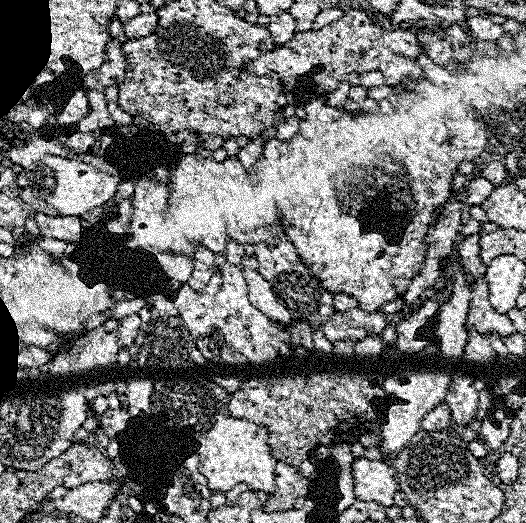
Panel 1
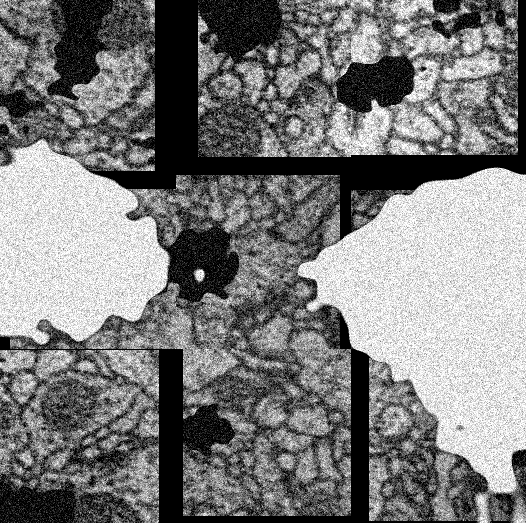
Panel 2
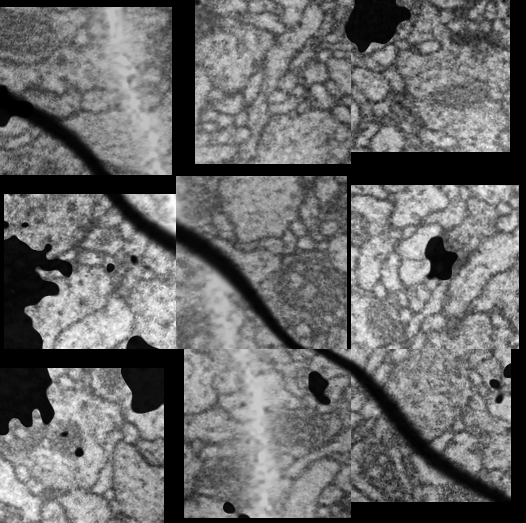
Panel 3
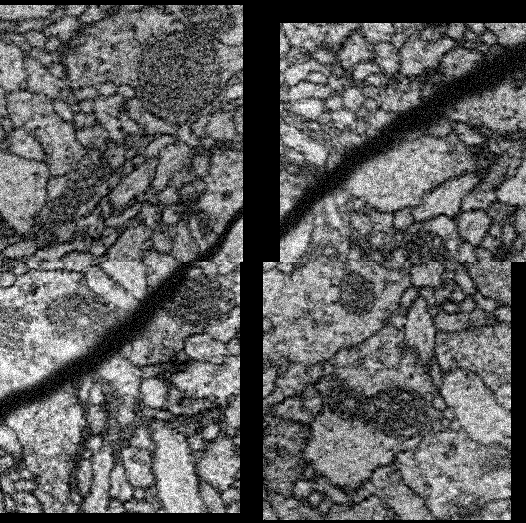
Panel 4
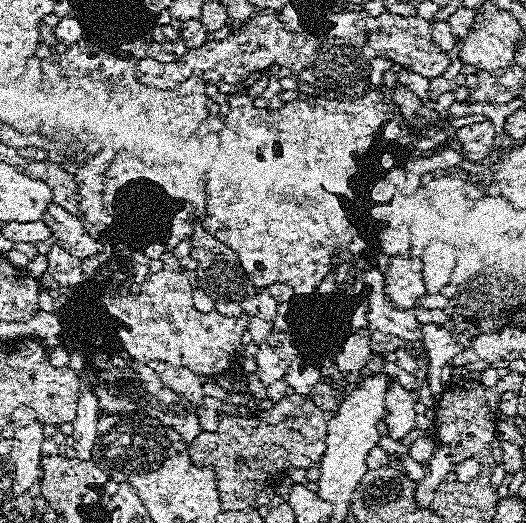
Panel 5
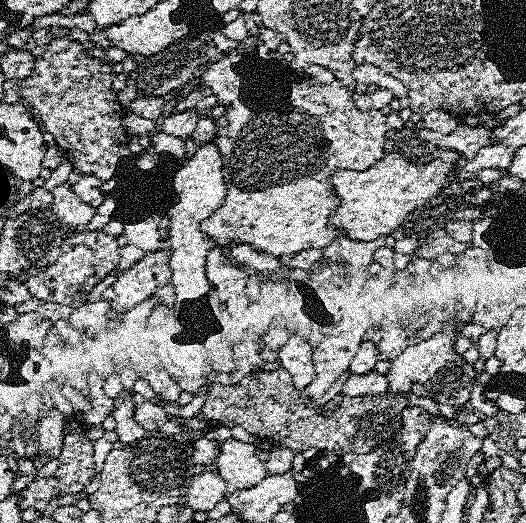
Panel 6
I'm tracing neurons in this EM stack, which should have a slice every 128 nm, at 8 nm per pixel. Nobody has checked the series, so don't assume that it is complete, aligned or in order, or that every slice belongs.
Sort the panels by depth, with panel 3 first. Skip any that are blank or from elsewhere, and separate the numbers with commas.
3, 4, 5, 1, 2, 6

